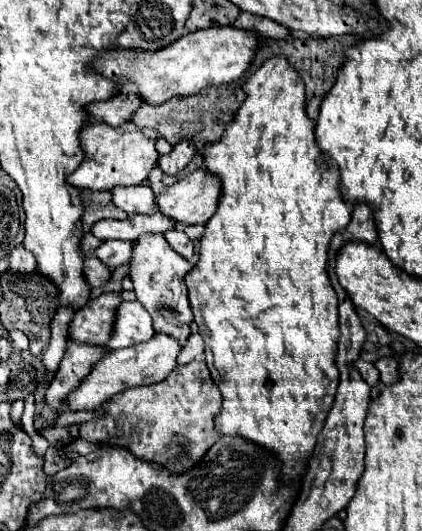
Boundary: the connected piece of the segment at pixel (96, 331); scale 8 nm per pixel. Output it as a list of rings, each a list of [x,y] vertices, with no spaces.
[[[107,292],[95,300],[89,300],[77,310],[69,324],[69,340],[77,344],[105,346],[113,330],[113,314],[121,304],[121,296]]]

